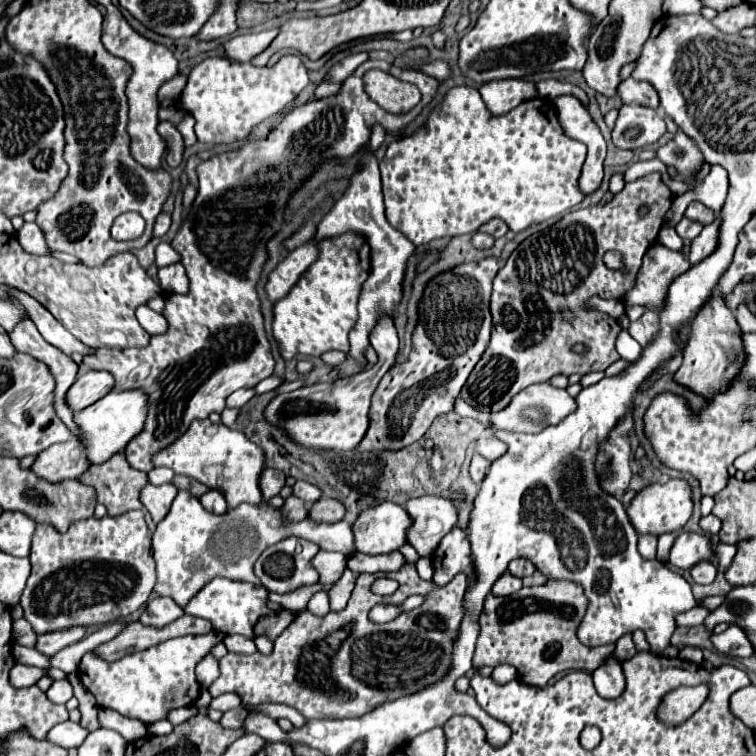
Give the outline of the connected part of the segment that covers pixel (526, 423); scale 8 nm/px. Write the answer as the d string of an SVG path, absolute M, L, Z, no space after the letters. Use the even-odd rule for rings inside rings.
M541 382L541 384L531 384L529 388L521 390L509 406L505 406L503 410L495 412L489 416L491 428L487 430L489 436L495 436L497 430L507 430L507 432L523 432L523 434L539 434L541 430L545 430L551 424L561 422L567 414L577 410L577 402L575 398L571 398L567 394L567 390L559 390L559 388L551 388L551 384Z

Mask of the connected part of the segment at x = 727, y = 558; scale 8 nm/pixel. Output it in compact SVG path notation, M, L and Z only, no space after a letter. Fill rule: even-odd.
M719 542L715 546L717 546L717 560L721 560L721 562L717 562L717 570L719 570L717 578L723 578L723 572L729 568L729 564L731 564L737 548L731 546L731 544L723 544L723 542Z

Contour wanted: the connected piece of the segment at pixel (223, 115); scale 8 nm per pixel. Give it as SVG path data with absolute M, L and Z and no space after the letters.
M209 56L191 70L179 102L197 120L195 134L199 142L233 144L245 140L255 126L281 112L307 84L307 68L299 56L281 56L273 66L253 66L249 62Z

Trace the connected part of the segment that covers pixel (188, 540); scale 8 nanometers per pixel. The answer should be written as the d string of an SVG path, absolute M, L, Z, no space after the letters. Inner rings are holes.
M181 490L173 500L169 514L157 524L153 542L155 542L155 562L157 562L157 584L155 592L159 596L171 596L179 606L185 606L201 586L211 582L215 576L239 580L239 582L253 582L259 586L257 576L253 574L253 562L257 554L279 542L285 536L299 536L305 540L315 542L323 550L337 550L347 556L355 554L355 536L353 526L347 520L335 524L315 524L311 520L301 522L285 522L279 510L267 506L239 504L235 510L225 514L207 512L199 498L191 496L187 490Z

